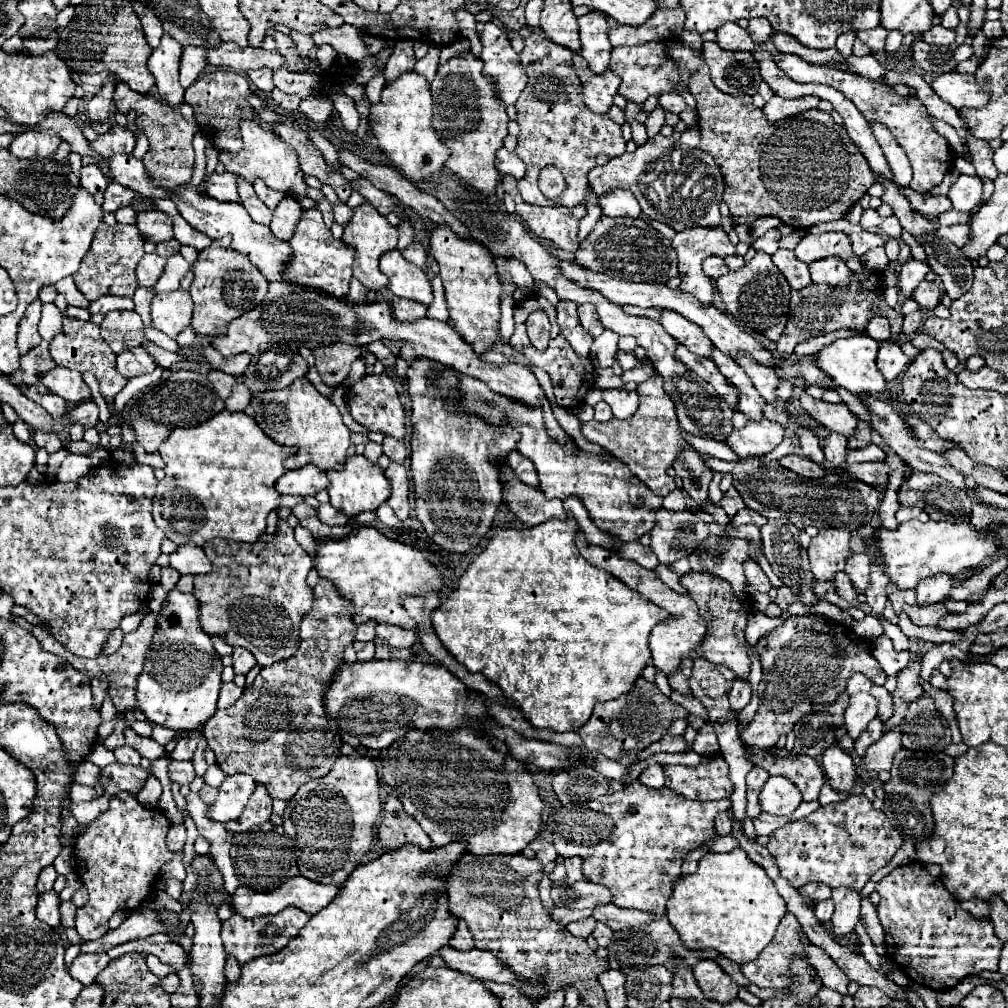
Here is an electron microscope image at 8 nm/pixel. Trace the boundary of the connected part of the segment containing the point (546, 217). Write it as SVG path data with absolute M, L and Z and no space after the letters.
M502 175L502 187L516 201L518 217L536 237L551 241L558 249L566 249L572 253L578 249L578 221L572 217L568 207L538 207L524 203L512 175Z

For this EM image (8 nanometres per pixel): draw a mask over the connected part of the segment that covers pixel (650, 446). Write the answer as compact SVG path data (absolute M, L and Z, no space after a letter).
M654 373L650 379L638 385L638 397L638 411L630 419L610 419L606 423L588 421L582 425L582 435L590 443L598 443L608 453L614 453L642 481L642 465L660 465L664 475L664 469L668 469L674 463L676 455L682 451L684 445L688 445L688 441L684 439L684 429L676 417L674 399L668 393L664 393L662 377L658 373Z

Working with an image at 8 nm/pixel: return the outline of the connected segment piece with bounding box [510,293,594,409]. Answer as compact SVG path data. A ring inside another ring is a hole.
M532 293L530 297L526 297L526 299L522 299L522 301L516 303L514 321L516 321L516 329L514 329L514 335L512 335L512 339L510 339L510 345L516 347L516 349L530 361L530 365L540 367L540 369L544 369L544 371L550 375L552 385L554 385L556 403L558 403L560 407L566 407L566 409L574 409L574 407L582 405L582 403L584 403L584 395L586 395L588 389L592 389L592 385L594 385L594 379L592 379L592 375L594 375L594 365L590 363L590 359L580 359L580 357L574 353L574 349L570 347L570 343L566 341L566 337L562 335L562 331L560 331L560 327L558 327L558 323L556 323L556 307L554 307L548 299L544 299L542 295ZM536 309L546 311L548 317L550 317L550 323L552 323L552 341L550 341L550 345L548 345L546 351L538 351L538 349L528 341L528 335L526 335L526 325L524 325L524 323L526 323L526 317L530 315L530 311L536 311Z

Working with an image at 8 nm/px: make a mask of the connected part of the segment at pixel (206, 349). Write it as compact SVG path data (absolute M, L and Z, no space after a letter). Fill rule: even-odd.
M210 343L202 347L202 357L212 365L212 369L224 371L228 375L242 375L250 363L250 355L234 355L234 357L222 357Z

